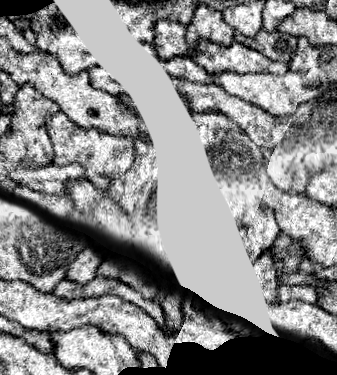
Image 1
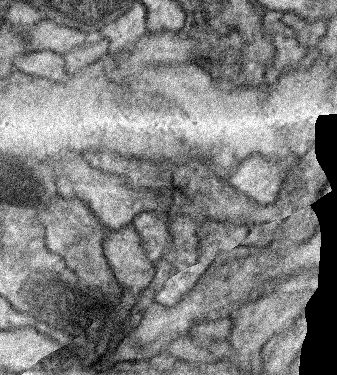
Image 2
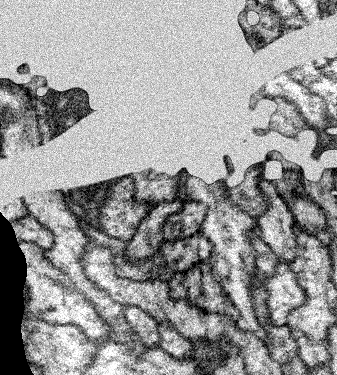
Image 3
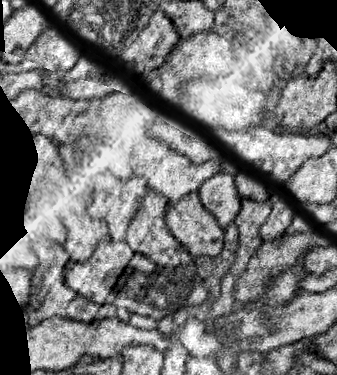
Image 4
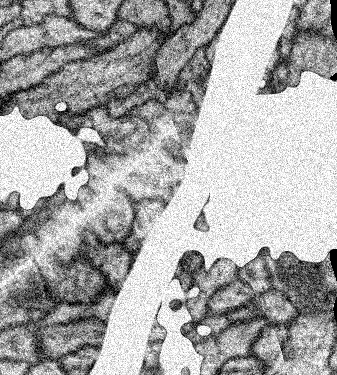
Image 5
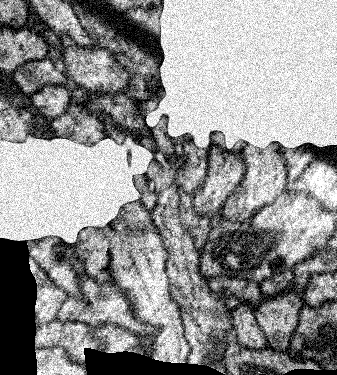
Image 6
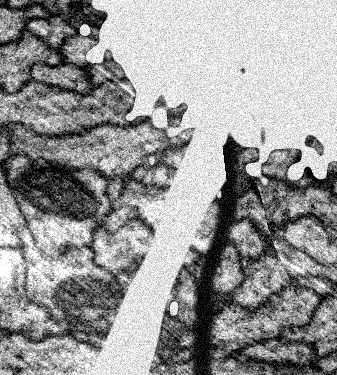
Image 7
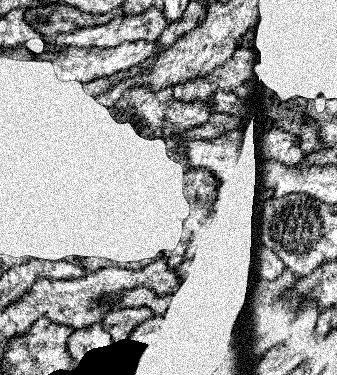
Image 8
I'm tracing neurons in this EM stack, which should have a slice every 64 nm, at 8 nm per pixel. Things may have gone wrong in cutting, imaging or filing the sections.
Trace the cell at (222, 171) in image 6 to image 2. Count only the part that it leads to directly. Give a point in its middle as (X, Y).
(122, 249)

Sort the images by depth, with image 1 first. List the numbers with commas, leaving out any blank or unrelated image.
1, 8, 5, 3, 7, 2, 4, 6

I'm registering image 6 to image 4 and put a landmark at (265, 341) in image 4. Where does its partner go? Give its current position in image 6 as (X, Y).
(161, 321)

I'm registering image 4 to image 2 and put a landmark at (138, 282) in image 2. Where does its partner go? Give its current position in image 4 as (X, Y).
(210, 252)

